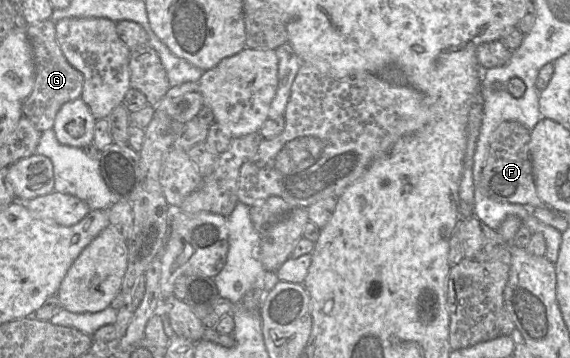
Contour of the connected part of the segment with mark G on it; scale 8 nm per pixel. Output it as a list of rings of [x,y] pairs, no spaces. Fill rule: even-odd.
[[[51,19],[28,24],[26,33],[33,54],[35,81],[32,92],[23,102],[22,113],[36,129],[44,132],[53,127],[56,114],[63,104],[81,96],[83,76],[65,58],[56,40],[55,23]]]

